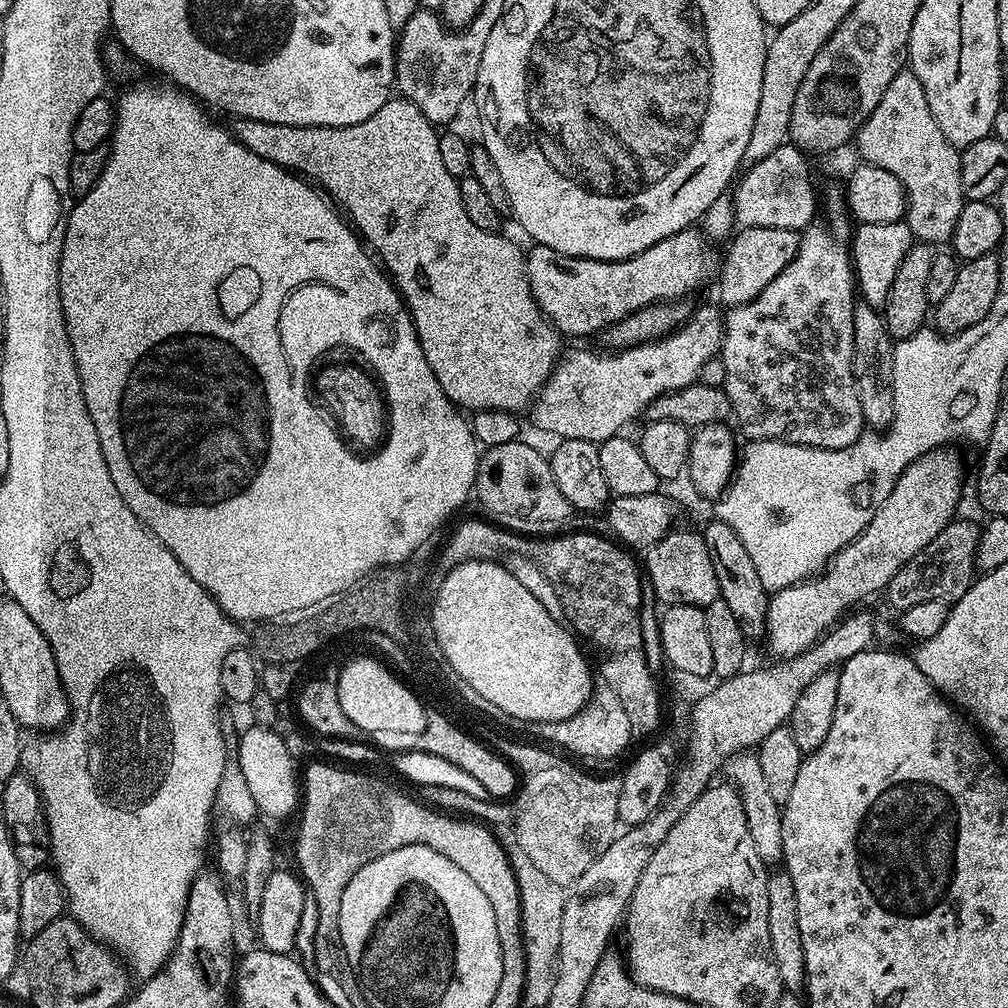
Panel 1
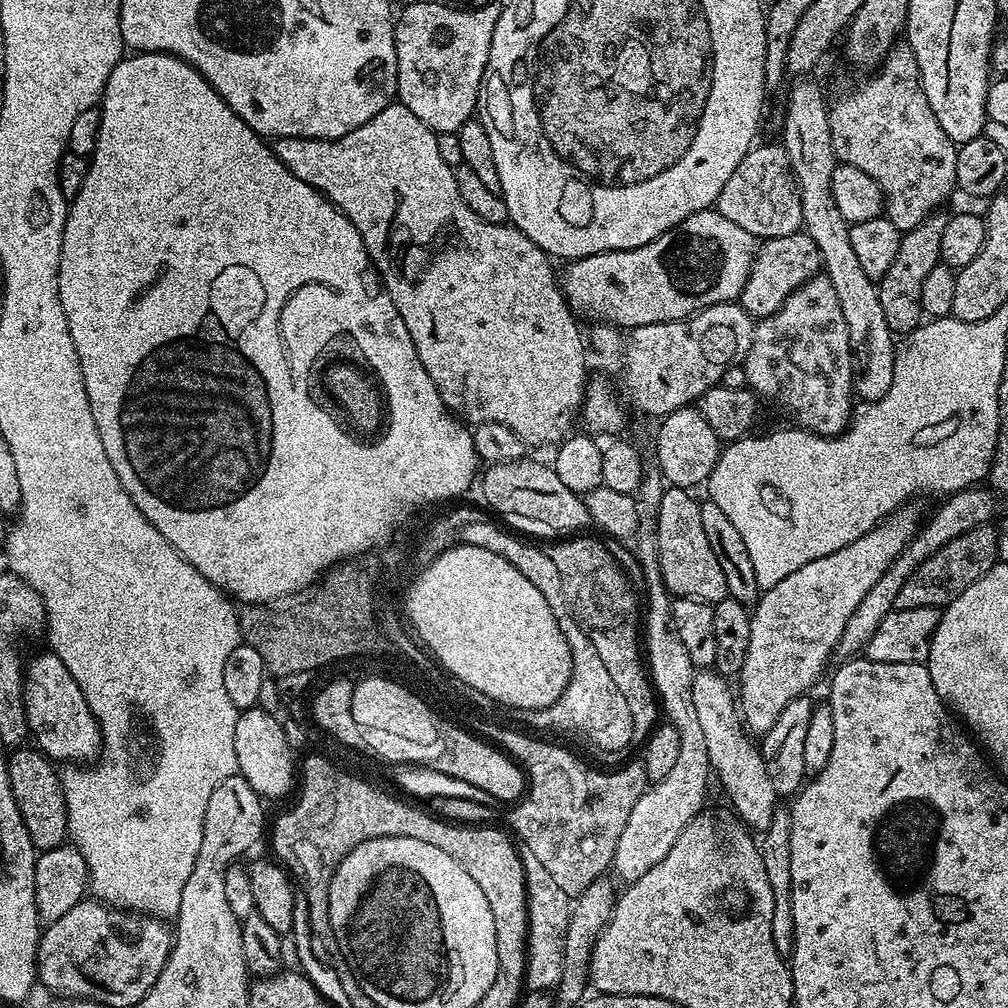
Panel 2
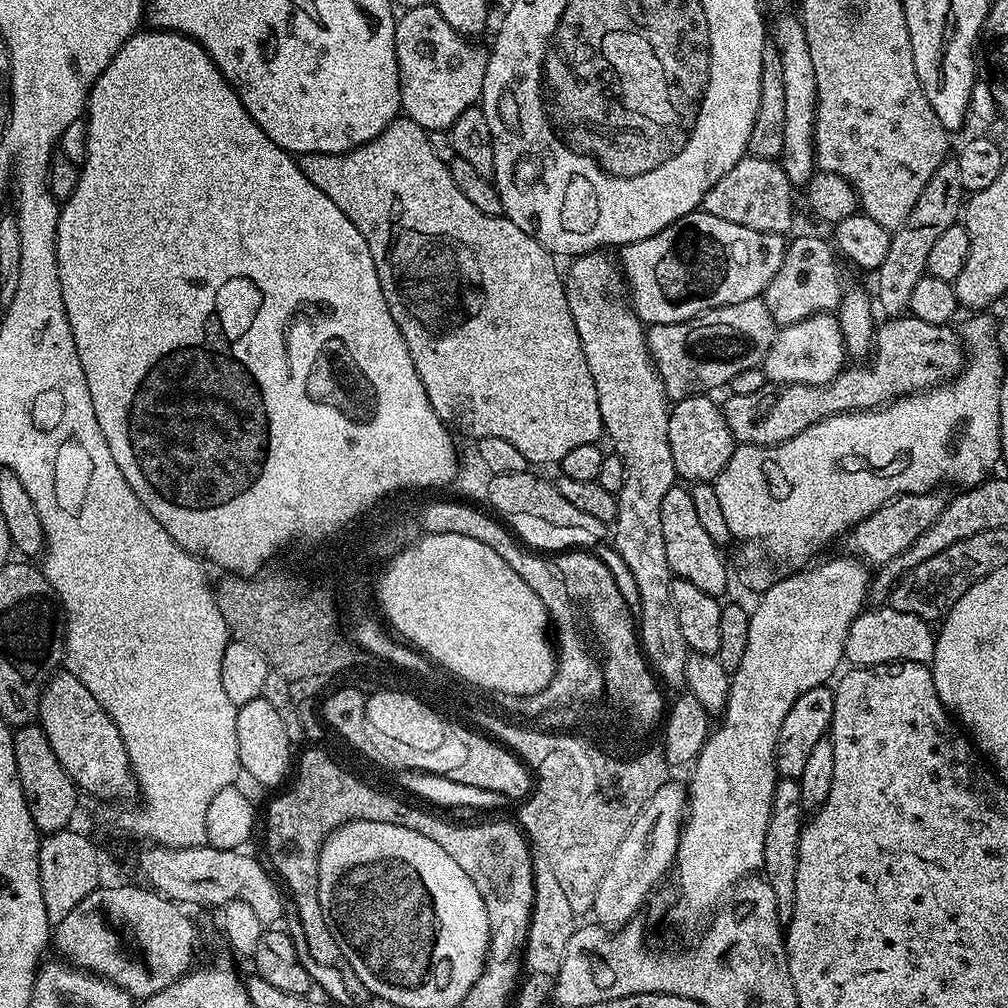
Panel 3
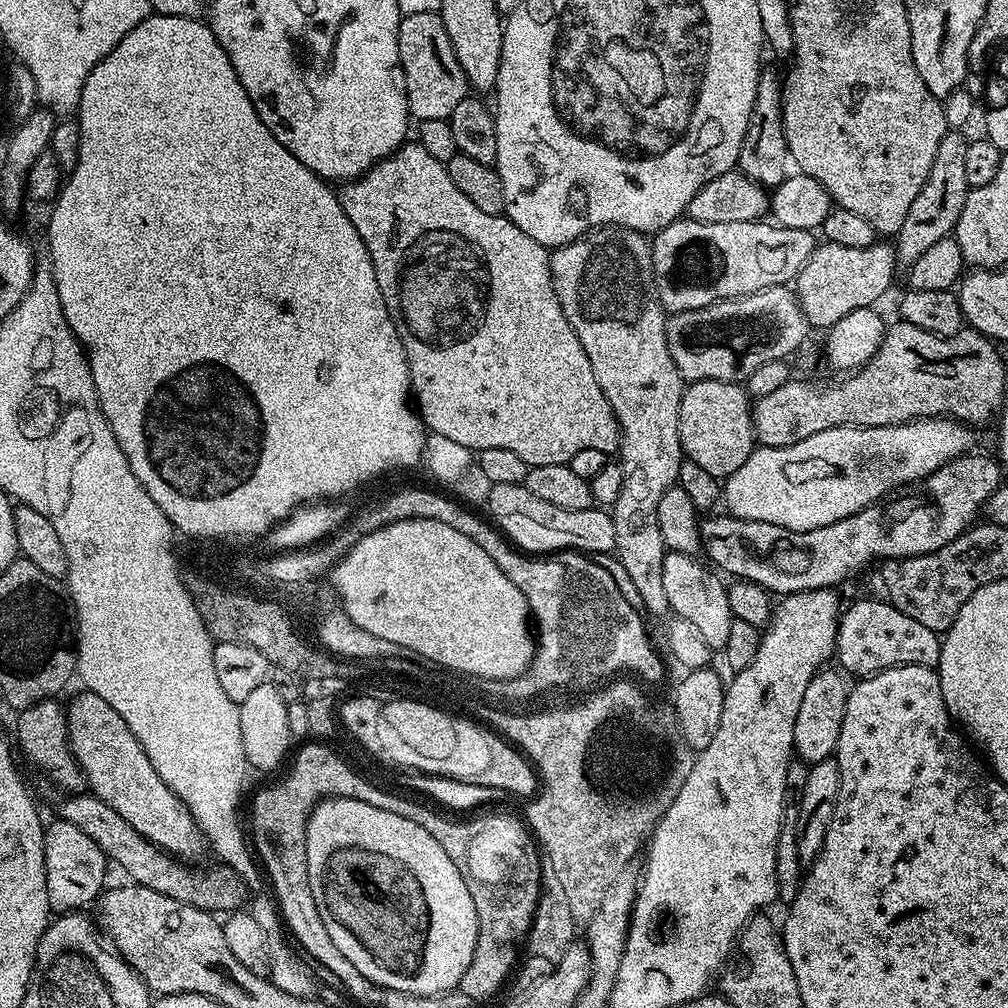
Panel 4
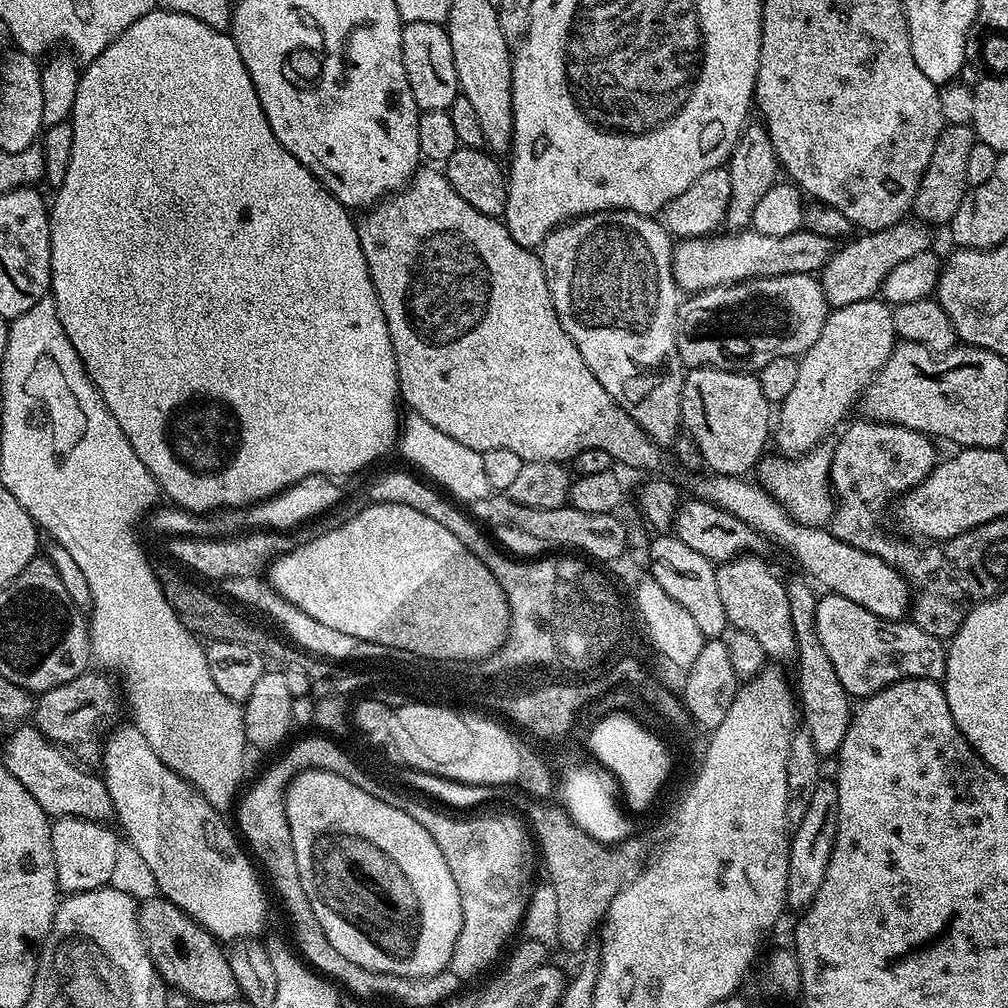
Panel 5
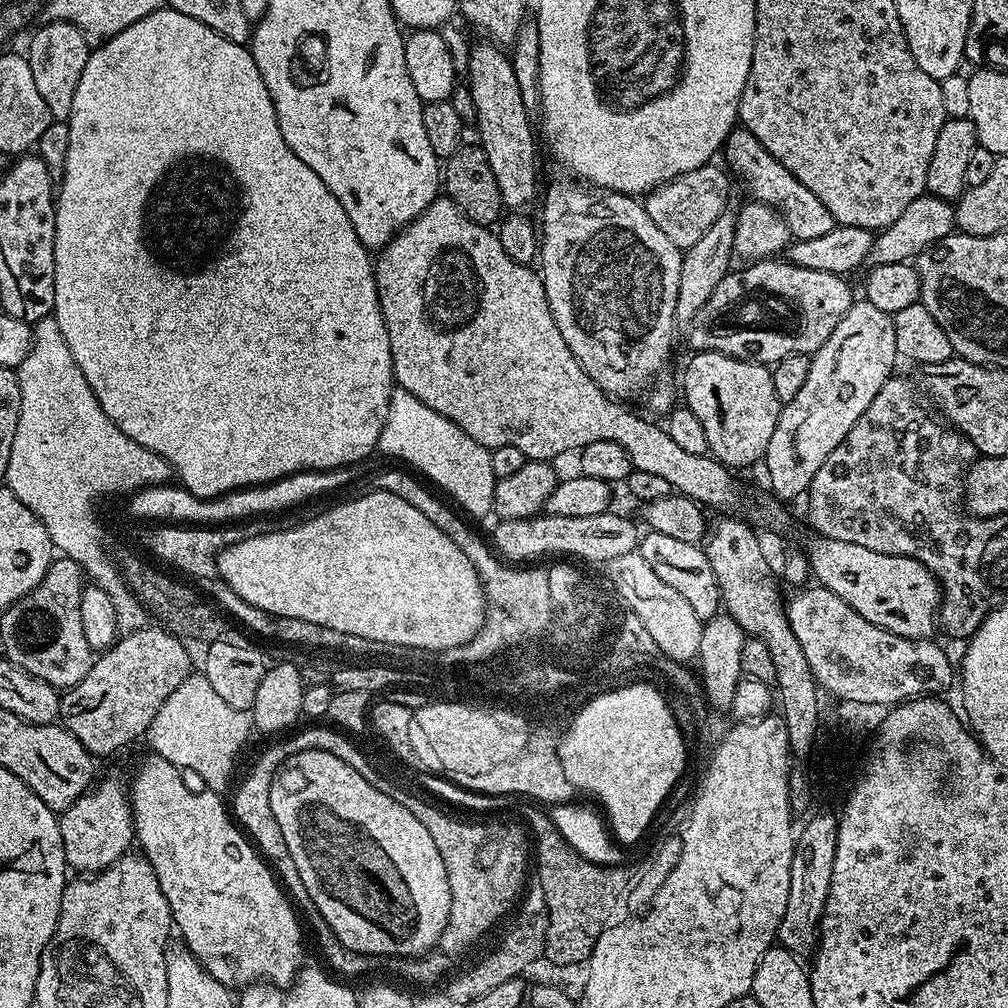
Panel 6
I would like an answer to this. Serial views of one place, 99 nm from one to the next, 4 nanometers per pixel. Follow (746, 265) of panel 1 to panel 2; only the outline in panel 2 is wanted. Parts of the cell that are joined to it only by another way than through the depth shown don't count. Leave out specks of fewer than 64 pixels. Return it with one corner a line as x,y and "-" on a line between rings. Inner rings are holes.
801,230
794,234
786,234
782,238
770,238
757,247
756,257
752,263
750,274
746,278
746,286
741,290
738,302
753,318
763,318
774,314
786,302
794,290
802,287
821,271
818,246
814,246
814,238

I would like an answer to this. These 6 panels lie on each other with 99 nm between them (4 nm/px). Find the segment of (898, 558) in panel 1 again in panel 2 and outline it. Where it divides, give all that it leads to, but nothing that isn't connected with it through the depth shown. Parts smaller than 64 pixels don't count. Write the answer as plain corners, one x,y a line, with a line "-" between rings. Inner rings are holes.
901,506
875,528
869,530
862,538
850,542
850,546
842,546
834,554
826,558
814,558
814,562
806,562
794,574
786,574
778,586
767,589
757,599
750,615
750,646
746,646
746,662
738,677
738,707
742,723
749,733
763,734
768,732
787,703
796,696
803,696
808,687
819,678
828,664
828,655
835,653
836,645
842,638
842,630
846,630
846,622
850,622
850,614
862,602
866,590
882,578
882,574
902,554
904,545
915,538
922,525
922,516
913,506

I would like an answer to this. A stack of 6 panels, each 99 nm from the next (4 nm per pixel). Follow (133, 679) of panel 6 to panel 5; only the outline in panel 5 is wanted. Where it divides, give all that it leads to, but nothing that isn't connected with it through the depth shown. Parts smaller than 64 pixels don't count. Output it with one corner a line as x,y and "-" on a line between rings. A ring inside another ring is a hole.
95,671
83,672
78,678
62,686
54,686
54,690
39,693
34,700
34,727
47,740
72,754
99,753
106,733
117,723
116,715
119,714
120,708
122,712
122,700
118,695
117,685
115,688
107,680
109,679
107,675
-
116,692
118,697
116,697

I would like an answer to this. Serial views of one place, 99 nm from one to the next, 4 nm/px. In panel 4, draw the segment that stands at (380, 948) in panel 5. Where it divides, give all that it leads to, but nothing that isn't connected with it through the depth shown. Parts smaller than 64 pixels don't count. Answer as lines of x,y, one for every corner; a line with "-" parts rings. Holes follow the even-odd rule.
329,796
321,799
308,816
306,826
306,870
310,878
310,891
314,893
314,906
318,906
318,918
326,925
326,934
330,934
330,942
342,950
342,955
362,974
362,978
370,978
378,986
386,986
390,990
402,990
412,994
438,994
459,989
462,974
466,974
466,966
470,966
470,958
474,958
474,946
478,942
478,914
474,910
474,898
470,898
470,890
466,890
466,882
454,866
450,854
442,850
442,846
418,822
410,822
410,818
402,818
402,814
390,814
390,810
382,810
378,806
370,806
370,802
355,800
349,796

